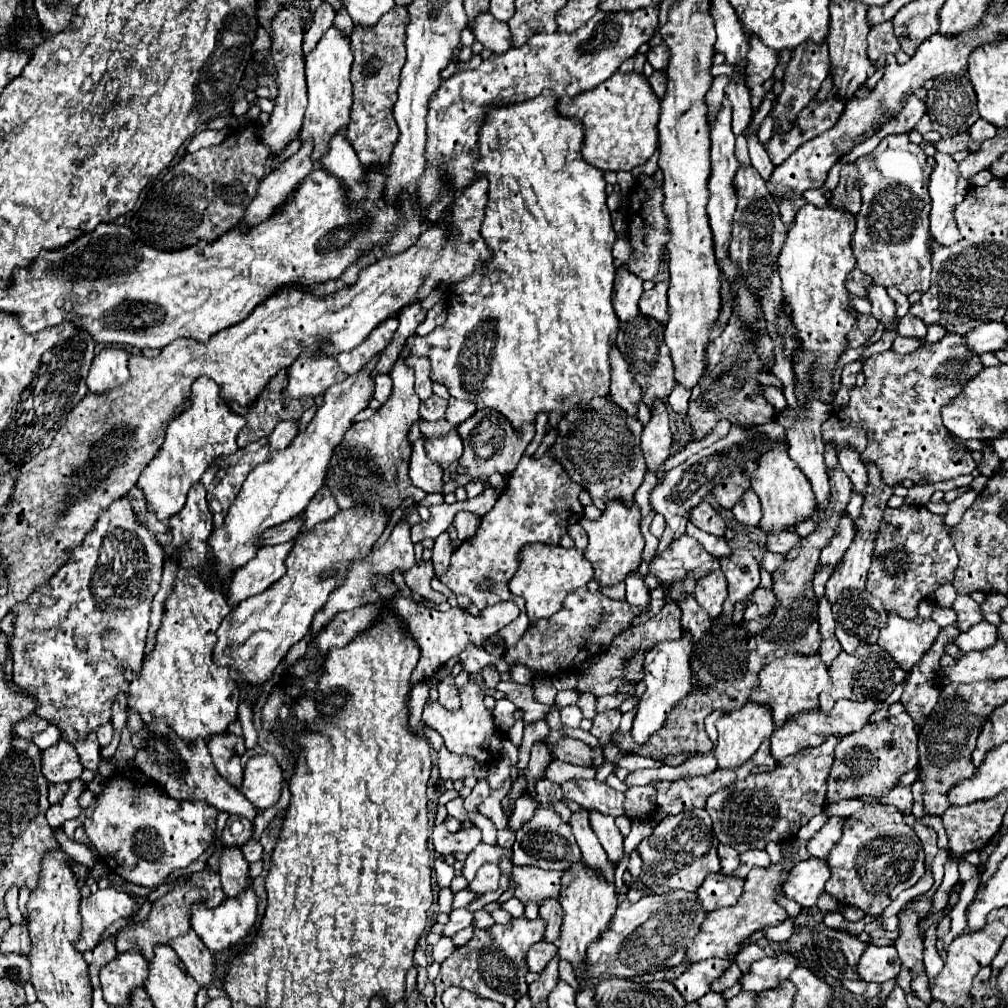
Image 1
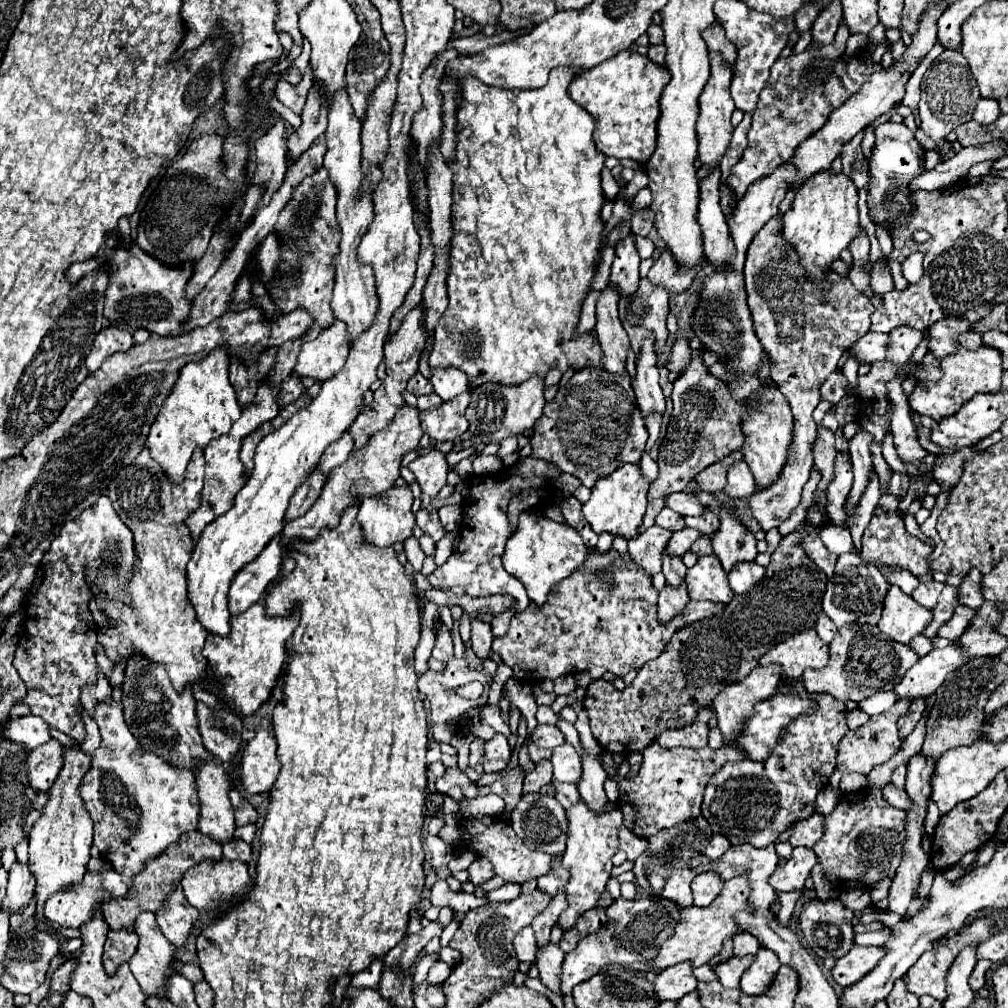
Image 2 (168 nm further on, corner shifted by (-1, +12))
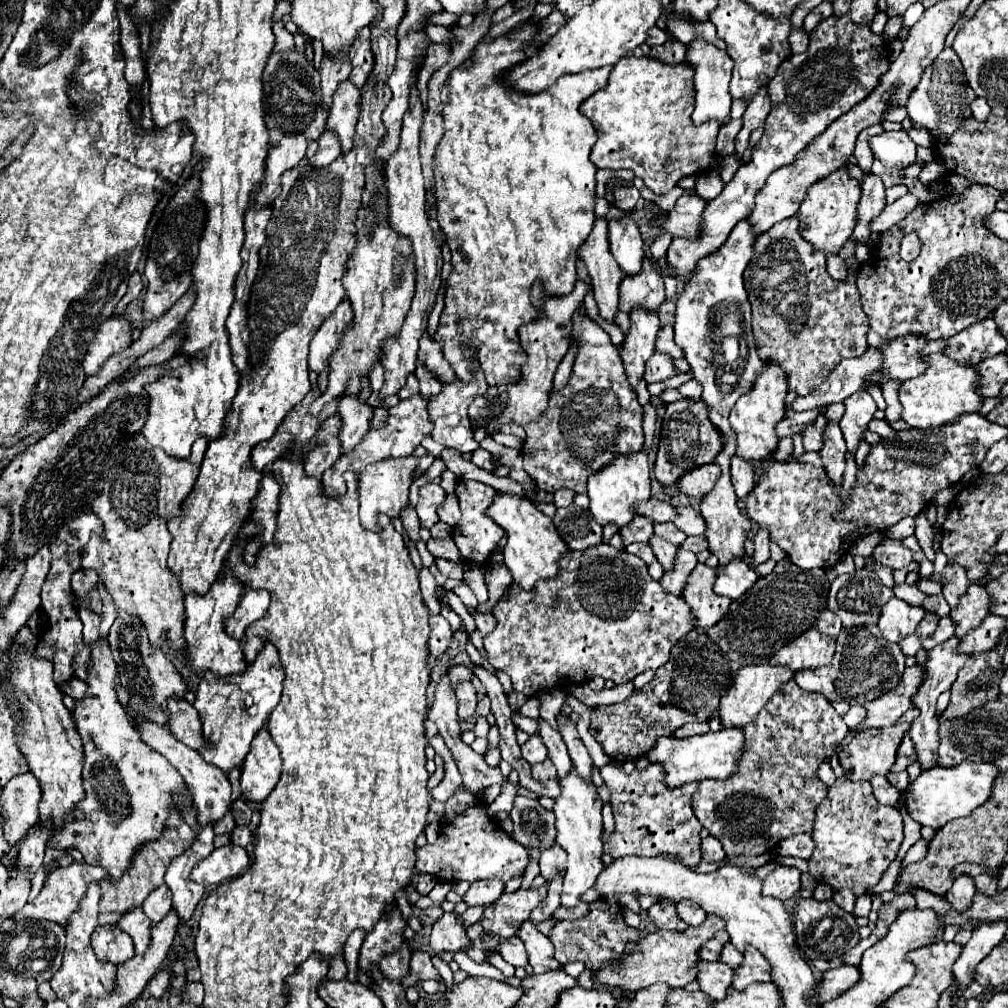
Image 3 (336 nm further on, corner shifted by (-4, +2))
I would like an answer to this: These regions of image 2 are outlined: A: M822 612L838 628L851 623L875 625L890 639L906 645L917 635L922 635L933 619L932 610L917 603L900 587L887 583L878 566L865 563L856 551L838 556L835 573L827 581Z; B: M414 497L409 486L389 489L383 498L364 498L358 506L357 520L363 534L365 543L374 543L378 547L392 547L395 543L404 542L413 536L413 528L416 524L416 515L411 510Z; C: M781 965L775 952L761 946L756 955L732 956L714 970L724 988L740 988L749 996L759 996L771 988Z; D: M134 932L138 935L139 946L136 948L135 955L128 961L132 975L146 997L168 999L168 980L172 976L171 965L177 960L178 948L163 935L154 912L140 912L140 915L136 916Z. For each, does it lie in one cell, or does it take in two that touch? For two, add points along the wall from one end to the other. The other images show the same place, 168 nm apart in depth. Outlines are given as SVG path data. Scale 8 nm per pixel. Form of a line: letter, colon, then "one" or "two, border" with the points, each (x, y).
A: two, border (890, 585), (884, 597), (877, 625)
B: one
C: two, border (754, 956), (740, 977), (740, 987)
D: one

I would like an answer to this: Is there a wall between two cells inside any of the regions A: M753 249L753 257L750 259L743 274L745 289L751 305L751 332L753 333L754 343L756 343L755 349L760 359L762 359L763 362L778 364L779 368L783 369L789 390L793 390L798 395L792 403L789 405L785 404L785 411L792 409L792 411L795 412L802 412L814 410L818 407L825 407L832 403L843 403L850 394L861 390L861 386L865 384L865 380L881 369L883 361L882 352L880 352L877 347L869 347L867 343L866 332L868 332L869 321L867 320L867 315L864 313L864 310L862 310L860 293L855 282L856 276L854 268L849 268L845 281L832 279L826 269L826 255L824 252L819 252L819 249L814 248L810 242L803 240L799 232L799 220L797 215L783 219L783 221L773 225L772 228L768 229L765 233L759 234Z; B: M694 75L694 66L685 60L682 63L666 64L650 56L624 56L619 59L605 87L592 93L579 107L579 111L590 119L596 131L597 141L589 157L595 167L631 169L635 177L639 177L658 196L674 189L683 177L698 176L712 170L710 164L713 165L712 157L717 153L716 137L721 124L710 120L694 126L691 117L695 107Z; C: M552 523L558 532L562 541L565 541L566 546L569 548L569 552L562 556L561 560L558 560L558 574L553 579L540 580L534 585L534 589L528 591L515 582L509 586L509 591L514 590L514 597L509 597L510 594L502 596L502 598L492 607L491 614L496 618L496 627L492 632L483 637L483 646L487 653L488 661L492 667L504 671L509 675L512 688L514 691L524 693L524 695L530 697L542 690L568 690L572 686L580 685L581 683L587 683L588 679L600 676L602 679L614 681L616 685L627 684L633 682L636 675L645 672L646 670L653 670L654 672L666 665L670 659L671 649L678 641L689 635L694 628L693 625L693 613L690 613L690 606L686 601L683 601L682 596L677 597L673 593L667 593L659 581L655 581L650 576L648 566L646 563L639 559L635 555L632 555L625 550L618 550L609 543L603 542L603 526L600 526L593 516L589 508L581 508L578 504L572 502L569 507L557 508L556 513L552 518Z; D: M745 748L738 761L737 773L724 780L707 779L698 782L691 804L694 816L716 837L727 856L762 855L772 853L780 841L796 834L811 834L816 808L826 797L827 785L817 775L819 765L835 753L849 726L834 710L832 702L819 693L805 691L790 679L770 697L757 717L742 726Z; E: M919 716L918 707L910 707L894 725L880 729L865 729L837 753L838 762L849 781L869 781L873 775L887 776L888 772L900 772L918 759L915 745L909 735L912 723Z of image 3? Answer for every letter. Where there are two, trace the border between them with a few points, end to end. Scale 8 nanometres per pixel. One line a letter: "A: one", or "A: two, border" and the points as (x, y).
A: two, border (868, 345), (861, 355), (843, 358), (812, 391), (803, 396), (798, 396)
B: one
C: two, border (603, 542), (582, 550), (569, 550)
D: one
E: two, border (908, 734), (901, 739), (896, 749), (894, 762), (890, 767), (891, 771)

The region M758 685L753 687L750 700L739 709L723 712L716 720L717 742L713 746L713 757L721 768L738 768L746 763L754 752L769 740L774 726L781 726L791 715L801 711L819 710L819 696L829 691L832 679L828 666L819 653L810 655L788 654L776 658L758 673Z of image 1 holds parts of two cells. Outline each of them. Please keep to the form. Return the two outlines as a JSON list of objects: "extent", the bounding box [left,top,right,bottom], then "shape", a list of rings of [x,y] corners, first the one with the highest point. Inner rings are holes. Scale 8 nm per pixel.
[{"extent":[749,653,832,726],"shape":[[[819,653],[788,654],[784,658],[776,658],[760,669],[757,681],[749,701],[770,706],[775,726],[783,725],[791,715],[801,711],[819,710],[820,694],[832,687],[828,666],[822,662]]]},{"extent":[712,700,774,768],"shape":[[[748,700],[739,709],[723,712],[723,715],[715,723],[717,742],[712,750],[717,766],[721,768],[741,767],[762,746],[762,742],[769,740],[774,726],[771,708],[765,704],[753,703]]]}]

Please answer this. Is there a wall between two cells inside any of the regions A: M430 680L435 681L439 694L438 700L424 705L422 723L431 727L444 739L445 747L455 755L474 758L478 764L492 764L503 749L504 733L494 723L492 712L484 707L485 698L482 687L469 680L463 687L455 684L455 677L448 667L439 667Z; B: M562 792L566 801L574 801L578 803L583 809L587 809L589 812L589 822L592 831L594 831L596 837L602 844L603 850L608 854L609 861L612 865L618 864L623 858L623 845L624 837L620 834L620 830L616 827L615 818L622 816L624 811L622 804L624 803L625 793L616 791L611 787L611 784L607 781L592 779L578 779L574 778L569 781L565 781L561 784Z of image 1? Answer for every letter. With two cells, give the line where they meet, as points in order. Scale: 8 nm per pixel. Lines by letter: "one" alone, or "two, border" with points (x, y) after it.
A: two, border (459, 687), (460, 706), (455, 710), (444, 707), (436, 700)
B: two, border (589, 812), (595, 809), (614, 818)

